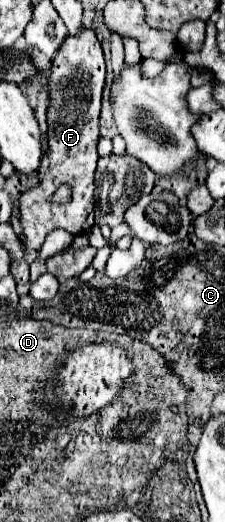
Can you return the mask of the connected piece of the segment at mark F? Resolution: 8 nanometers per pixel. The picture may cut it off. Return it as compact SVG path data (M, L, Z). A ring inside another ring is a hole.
M80 27L78 33L68 35L56 51L48 77L48 157L50 167L44 179L20 193L20 223L26 237L24 249L36 251L44 237L52 229L66 229L72 235L88 233L94 227L94 171L98 163L98 117L104 87L104 55L96 33L88 27ZM60 183L72 187L72 201L66 205L50 205L48 197Z

